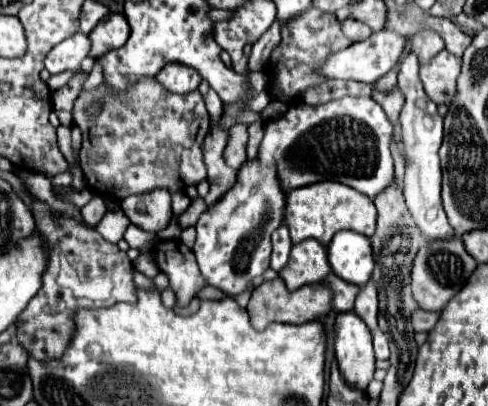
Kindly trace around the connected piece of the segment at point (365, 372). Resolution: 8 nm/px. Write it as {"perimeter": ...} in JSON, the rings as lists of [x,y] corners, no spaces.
{"perimeter":[[[353,312],[337,316],[335,354],[343,380],[353,388],[365,390],[375,374],[375,356],[369,328]]]}

